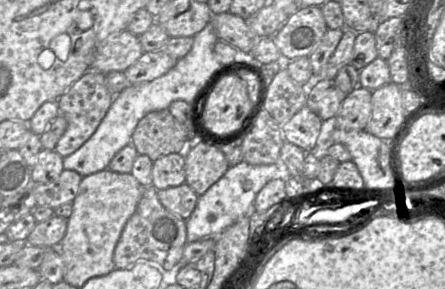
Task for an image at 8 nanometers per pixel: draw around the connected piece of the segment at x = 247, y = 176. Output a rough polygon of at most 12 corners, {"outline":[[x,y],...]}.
{"outline":[[280,163],[229,166],[186,221],[187,242],[248,216]]}

